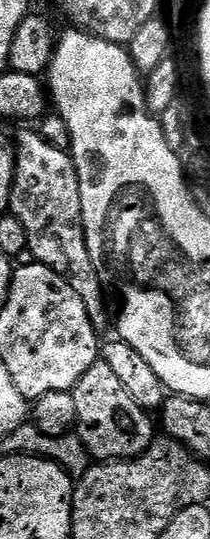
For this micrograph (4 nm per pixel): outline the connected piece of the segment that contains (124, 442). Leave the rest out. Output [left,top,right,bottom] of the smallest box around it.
[70,359,154,462]

